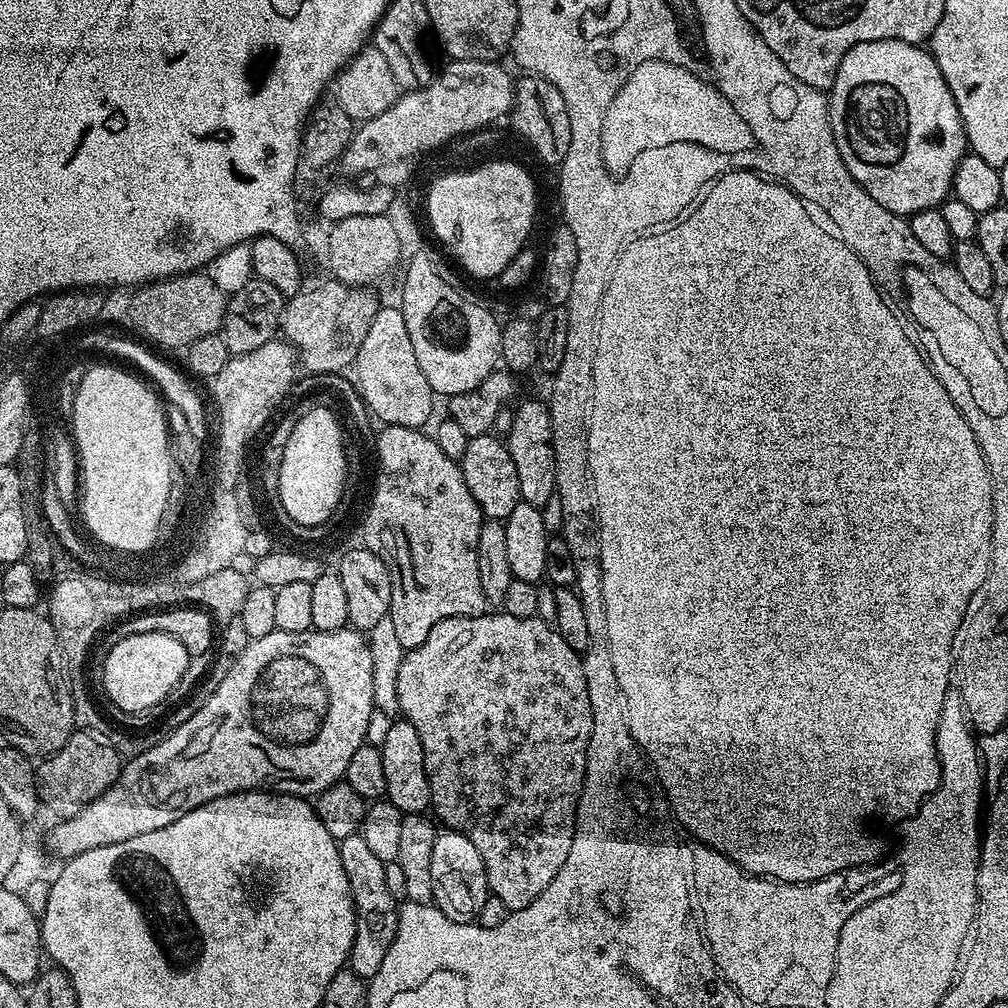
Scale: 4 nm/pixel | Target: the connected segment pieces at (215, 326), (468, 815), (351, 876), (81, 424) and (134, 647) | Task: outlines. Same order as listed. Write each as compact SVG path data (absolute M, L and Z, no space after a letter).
M207 271L184 272L181 276L170 276L167 280L154 280L150 284L137 287L132 296L132 305L128 312L132 315L132 324L145 336L149 345L160 348L187 349L189 344L198 342L198 338L215 336L224 324L224 315L228 309L228 296L208 277Z
M496 610L482 616L446 618L435 624L430 634L426 634L426 642L422 642L422 646L405 651L398 670L397 698L400 700L399 715L409 720L414 730L418 730L418 738L422 738L426 774L432 795L431 811L435 819L445 829L466 834L466 838L474 842L474 847L478 854L482 854L482 862L486 866L488 891L491 895L502 898L509 912L517 912L530 906L530 902L534 902L534 898L538 898L542 890L546 890L546 886L554 882L554 874L558 874L562 862L566 862L566 854L570 854L570 842L576 833L576 807L584 785L586 750L590 746L592 729L590 694L586 694L586 674L581 653L566 646L555 627L537 615L514 618L509 612Z
M359 831L351 832L338 843L338 858L342 858L342 870L346 870L346 882L350 882L350 894L356 911L356 933L347 967L361 980L371 982L374 974L378 974L382 961L386 959L386 950L390 950L390 942L394 942L394 934L398 930L398 898L390 894L390 886L386 886L386 870L382 858L377 858L370 851L366 838L362 838Z
M104 364L88 368L77 388L70 421L70 432L82 469L84 524L92 536L98 534L107 544L122 546L142 546L148 542L156 532L156 520L165 495L174 492L168 478L168 473L173 473L174 461L166 412L163 407L160 409L161 397L139 375L136 376L120 368L107 368Z
M147 632L146 634L130 634L130 638L122 638L102 658L104 664L104 692L108 695L108 704L113 708L121 708L127 712L137 712L153 708L156 704L164 704L167 701L170 690L178 686L178 678L186 674L186 666L190 657L186 646L178 642L170 634L161 632Z

